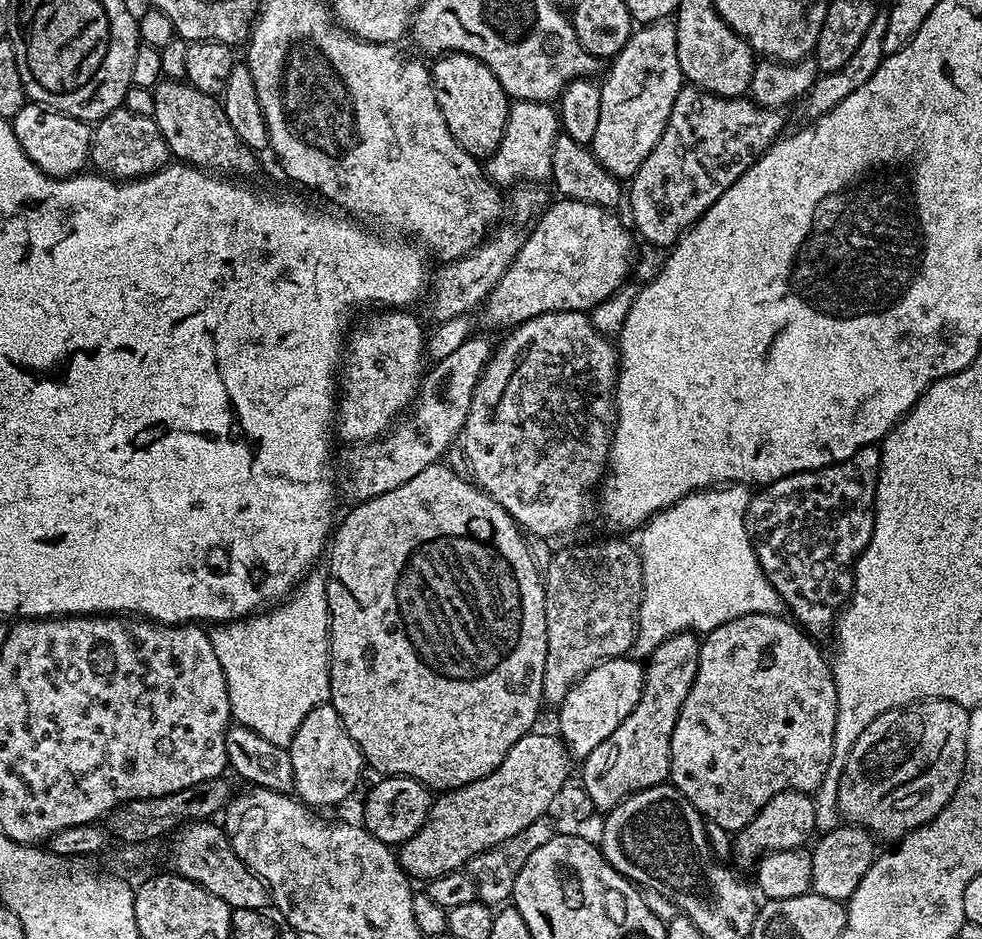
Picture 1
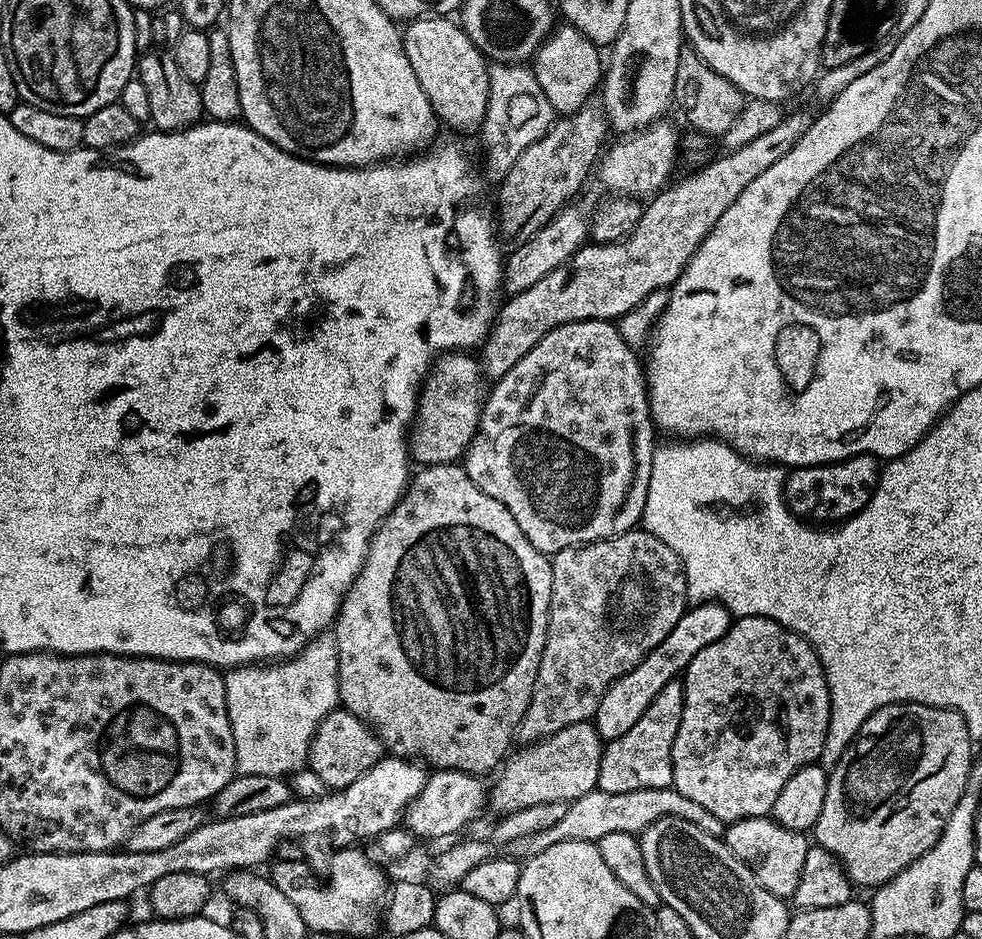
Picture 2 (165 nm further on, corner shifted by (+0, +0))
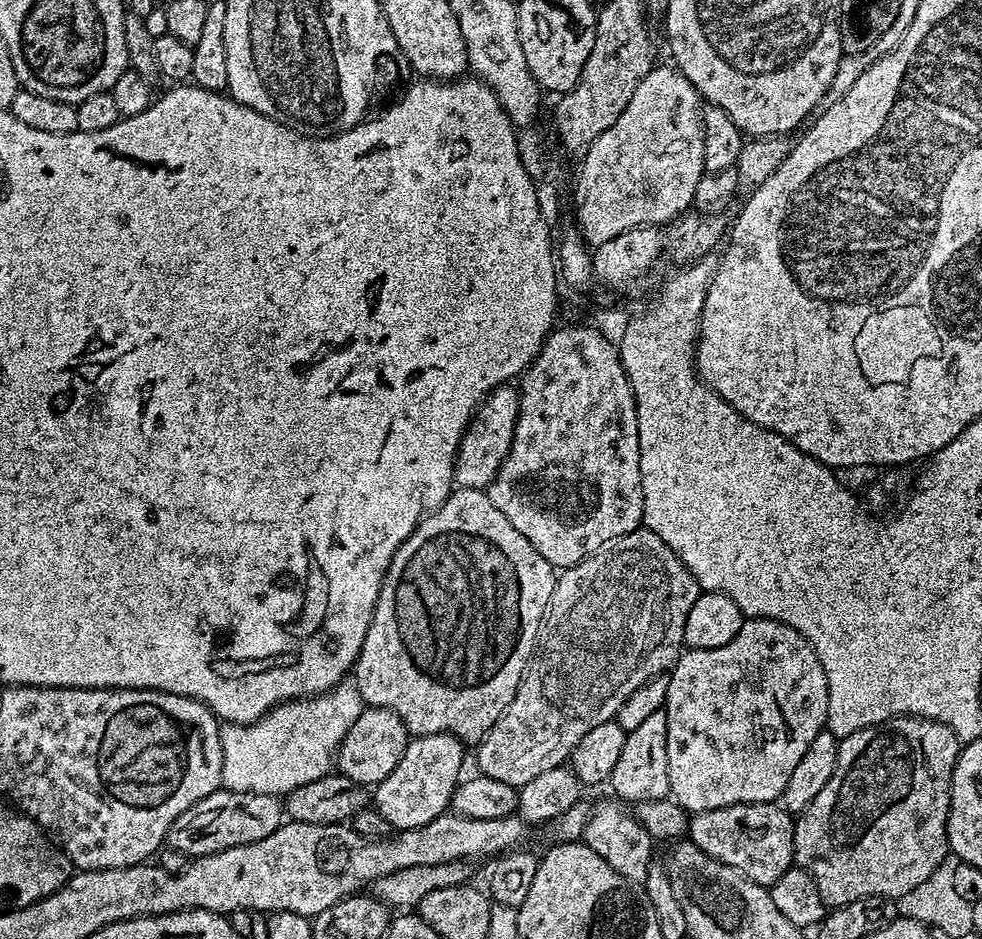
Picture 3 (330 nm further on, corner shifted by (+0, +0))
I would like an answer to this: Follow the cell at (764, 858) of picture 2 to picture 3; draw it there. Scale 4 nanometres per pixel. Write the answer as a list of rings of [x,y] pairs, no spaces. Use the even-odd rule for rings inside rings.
[[[779,803],[735,804],[718,810],[695,813],[689,819],[686,836],[694,846],[698,846],[698,850],[710,854],[710,858],[718,858],[718,862],[738,870],[756,884],[771,886],[778,882],[778,878],[782,878],[782,874],[786,874],[788,868],[793,867],[795,829],[793,813]]]

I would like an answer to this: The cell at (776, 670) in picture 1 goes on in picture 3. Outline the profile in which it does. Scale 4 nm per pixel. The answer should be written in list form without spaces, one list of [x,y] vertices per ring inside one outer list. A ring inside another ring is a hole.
[[[748,618],[742,630],[738,630],[738,634],[734,634],[726,646],[718,646],[714,650],[690,648],[681,651],[667,673],[667,678],[668,689],[662,711],[666,714],[666,762],[670,774],[670,796],[689,814],[718,810],[735,804],[770,804],[779,801],[786,790],[786,782],[790,782],[790,774],[794,774],[794,766],[798,766],[802,754],[806,754],[806,746],[814,742],[818,733],[825,731],[828,723],[828,683],[822,662],[818,662],[806,638],[802,638],[798,630],[786,626],[780,620]]]

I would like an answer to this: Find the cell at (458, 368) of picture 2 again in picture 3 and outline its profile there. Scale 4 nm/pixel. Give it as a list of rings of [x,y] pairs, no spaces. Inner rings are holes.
[[[511,383],[499,384],[493,392],[488,393],[476,408],[476,413],[468,423],[464,437],[456,451],[456,461],[452,479],[456,488],[487,489],[494,482],[502,462],[508,457],[508,451],[514,438],[514,426],[518,422],[520,409],[519,387]]]

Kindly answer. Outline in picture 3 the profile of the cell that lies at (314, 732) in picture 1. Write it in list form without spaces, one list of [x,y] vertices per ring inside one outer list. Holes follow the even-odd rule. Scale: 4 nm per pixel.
[[[365,707],[364,712],[358,714],[358,722],[354,722],[350,730],[346,730],[346,738],[342,738],[340,747],[336,750],[335,767],[339,775],[359,784],[381,784],[390,774],[390,770],[398,766],[409,739],[407,726],[402,722],[402,718],[398,718],[398,714],[394,714],[392,708]]]

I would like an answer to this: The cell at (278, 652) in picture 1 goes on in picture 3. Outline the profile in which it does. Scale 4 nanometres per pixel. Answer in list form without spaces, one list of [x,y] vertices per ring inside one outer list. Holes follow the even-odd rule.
[[[345,678],[329,692],[322,692],[319,696],[278,704],[252,724],[221,723],[220,741],[224,755],[221,785],[229,792],[253,792],[283,798],[289,792],[298,790],[298,786],[306,786],[306,782],[318,782],[318,778],[333,771],[336,750],[340,747],[342,738],[346,738],[346,730],[350,730],[350,726],[358,722],[358,714],[362,714],[365,707],[362,694],[358,694],[355,679]]]

